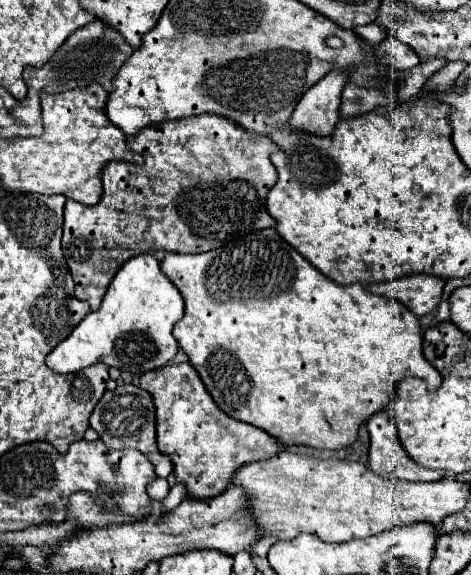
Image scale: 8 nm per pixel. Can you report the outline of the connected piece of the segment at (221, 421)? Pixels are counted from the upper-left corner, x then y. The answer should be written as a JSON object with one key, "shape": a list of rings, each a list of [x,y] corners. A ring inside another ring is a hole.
{"shape":[[[191,363],[165,365],[163,369],[135,377],[133,383],[153,395],[157,407],[159,451],[173,461],[177,481],[187,485],[191,497],[215,497],[229,485],[229,479],[237,467],[243,463],[271,459],[283,449],[273,435],[221,411]]]}

